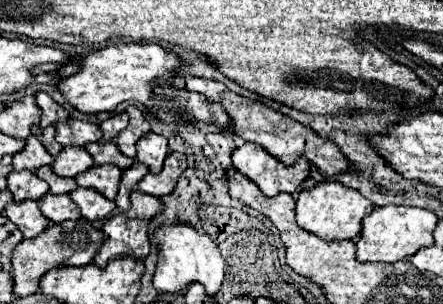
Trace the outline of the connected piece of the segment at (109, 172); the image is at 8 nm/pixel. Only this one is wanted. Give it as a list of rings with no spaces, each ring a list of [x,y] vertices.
[[[108,165],[108,167],[92,167],[76,177],[80,187],[90,187],[98,193],[102,193],[106,199],[114,199],[118,193],[118,183],[120,183],[122,171]]]

